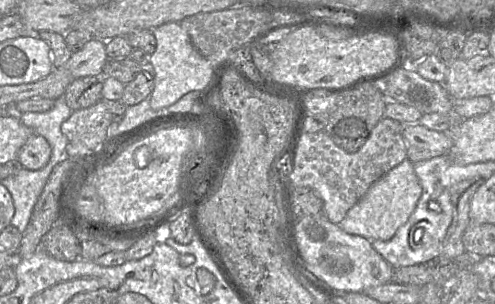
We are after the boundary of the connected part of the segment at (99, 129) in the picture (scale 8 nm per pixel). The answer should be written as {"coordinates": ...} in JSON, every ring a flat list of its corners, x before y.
{"coordinates":[[101,99,88,108,75,110,62,123,61,131,69,143,83,145,92,150,104,141,112,123,106,101]]}

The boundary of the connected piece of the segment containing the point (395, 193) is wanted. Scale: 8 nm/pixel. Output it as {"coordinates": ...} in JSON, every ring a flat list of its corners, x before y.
{"coordinates":[[405,159,374,182,338,225,344,232,369,241,390,240,413,213,421,194,422,187,414,172,414,165]]}

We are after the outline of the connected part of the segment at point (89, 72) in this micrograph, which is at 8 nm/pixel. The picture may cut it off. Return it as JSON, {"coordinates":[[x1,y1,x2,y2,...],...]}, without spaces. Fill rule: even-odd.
{"coordinates":[[89,39,80,51,72,53,63,67,58,68,68,70,74,79,88,76,101,77,107,59,105,42]]}

